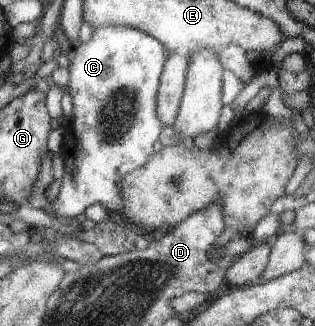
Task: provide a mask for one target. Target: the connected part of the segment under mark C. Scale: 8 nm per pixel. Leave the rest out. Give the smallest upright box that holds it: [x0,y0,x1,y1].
[49,25,168,223]

